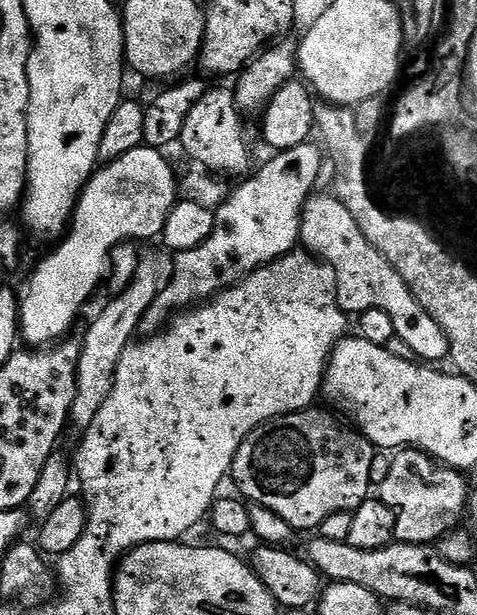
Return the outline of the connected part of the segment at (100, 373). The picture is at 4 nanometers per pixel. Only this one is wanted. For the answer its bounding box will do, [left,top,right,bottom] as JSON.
[71,249,173,432]

